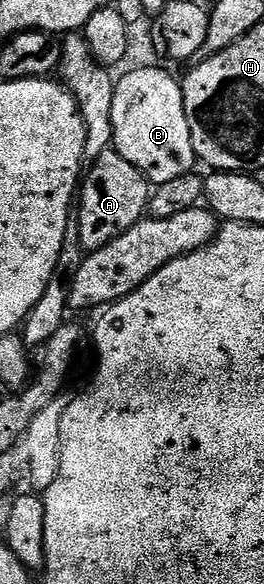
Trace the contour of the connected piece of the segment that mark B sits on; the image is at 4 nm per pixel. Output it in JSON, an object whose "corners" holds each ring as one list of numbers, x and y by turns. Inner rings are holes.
{"corners":[[159,66,152,68,131,68,123,77,118,77,113,94,112,126,114,134,114,151,125,158,125,162,133,162,137,170,152,185,173,182,173,178,181,178,181,174,192,171,197,161,193,150,193,138,189,134,189,118,185,118,185,102,183,86,178,79,174,80]]}

